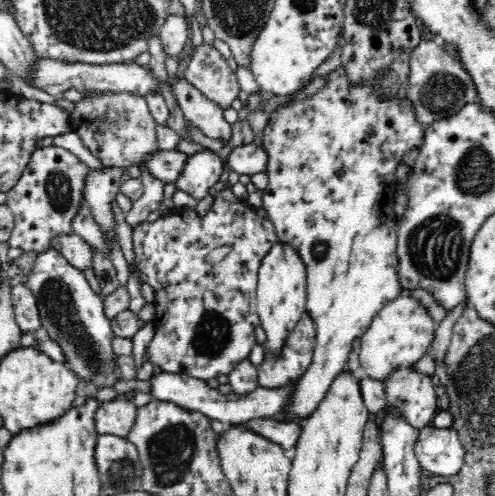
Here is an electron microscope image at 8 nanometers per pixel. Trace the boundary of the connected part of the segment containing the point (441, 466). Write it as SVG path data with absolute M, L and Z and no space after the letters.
M428 425L419 429L415 453L424 470L448 477L458 474L462 468L466 449L456 429Z

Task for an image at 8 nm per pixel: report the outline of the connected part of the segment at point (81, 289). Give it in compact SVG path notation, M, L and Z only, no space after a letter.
M54 247L37 253L32 271L28 275L26 287L34 293L42 319L41 332L45 333L52 341L58 343L64 353L68 355L68 367L76 371L80 380L88 380L98 388L113 387L118 380L122 380L117 370L116 355L112 351L114 333L111 330L110 320L104 316L103 299L88 284L84 270L76 268L64 255Z

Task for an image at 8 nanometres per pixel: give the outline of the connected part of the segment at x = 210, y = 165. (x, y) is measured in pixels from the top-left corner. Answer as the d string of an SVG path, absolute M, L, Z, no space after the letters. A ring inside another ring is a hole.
M204 148L186 157L183 169L173 183L177 190L190 194L200 202L210 193L210 189L213 189L223 171L223 161L218 154L214 150Z

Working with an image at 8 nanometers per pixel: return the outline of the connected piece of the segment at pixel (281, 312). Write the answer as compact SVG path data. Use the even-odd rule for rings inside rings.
M278 239L261 260L257 278L257 313L266 334L265 352L271 350L271 354L280 354L285 339L306 311L307 266L296 247Z

